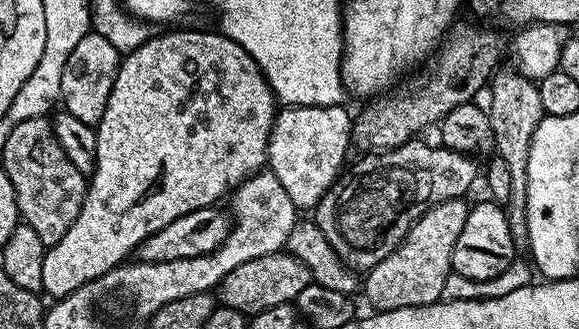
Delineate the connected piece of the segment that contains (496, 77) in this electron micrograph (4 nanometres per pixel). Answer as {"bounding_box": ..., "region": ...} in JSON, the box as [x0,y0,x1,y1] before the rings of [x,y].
{"bounding_box":[487,68,546,242],"region":[[[502,68],[493,74],[491,84],[488,86],[489,105],[487,112],[489,122],[493,125],[491,145],[494,145],[496,156],[507,163],[511,170],[511,199],[507,203],[505,214],[507,223],[511,227],[511,235],[514,242],[528,242],[527,231],[527,159],[531,155],[531,139],[535,135],[535,127],[539,127],[542,117],[546,116],[543,111],[543,102],[539,99],[537,82],[525,77],[520,71],[512,68]]]}

